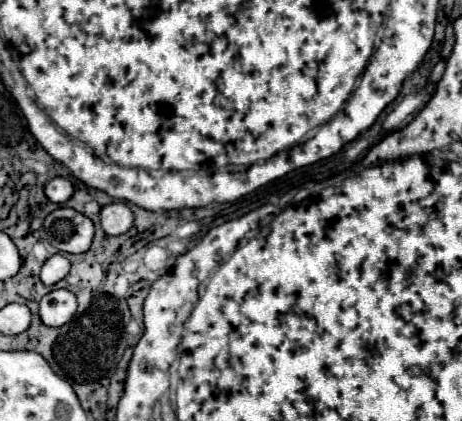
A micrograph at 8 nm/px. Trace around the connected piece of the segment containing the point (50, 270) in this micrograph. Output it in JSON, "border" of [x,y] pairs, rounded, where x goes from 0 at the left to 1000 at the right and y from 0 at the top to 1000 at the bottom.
{"border":[[[123,601],[123,606],[106,610],[93,625],[93,634],[89,634],[89,667],[97,677],[119,677],[123,667],[141,663],[145,648],[149,648],[149,620],[132,601]]]}

